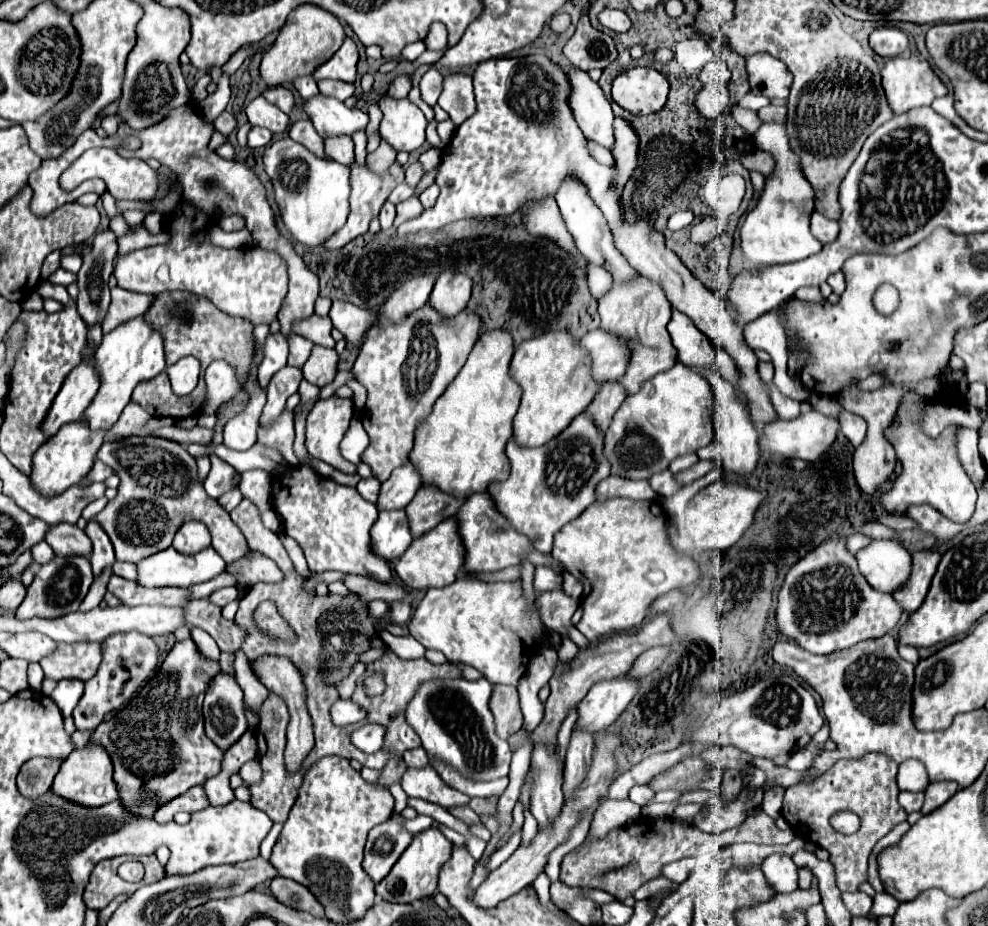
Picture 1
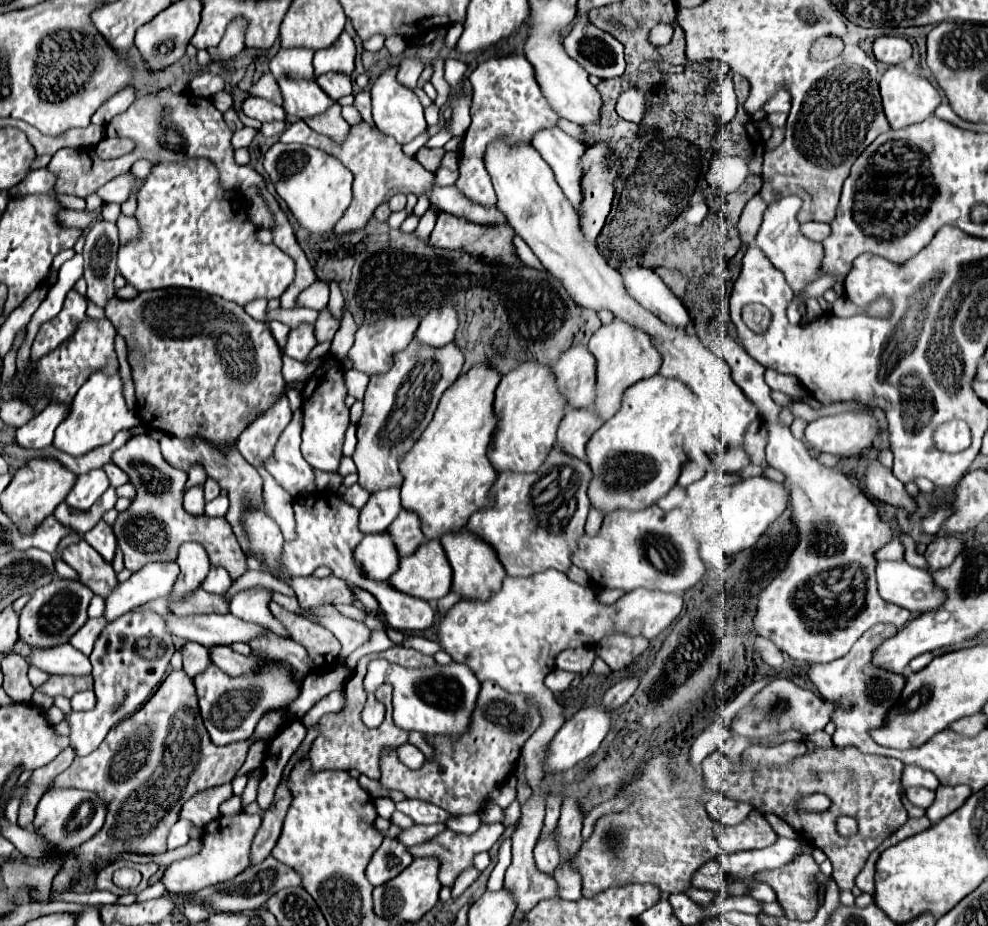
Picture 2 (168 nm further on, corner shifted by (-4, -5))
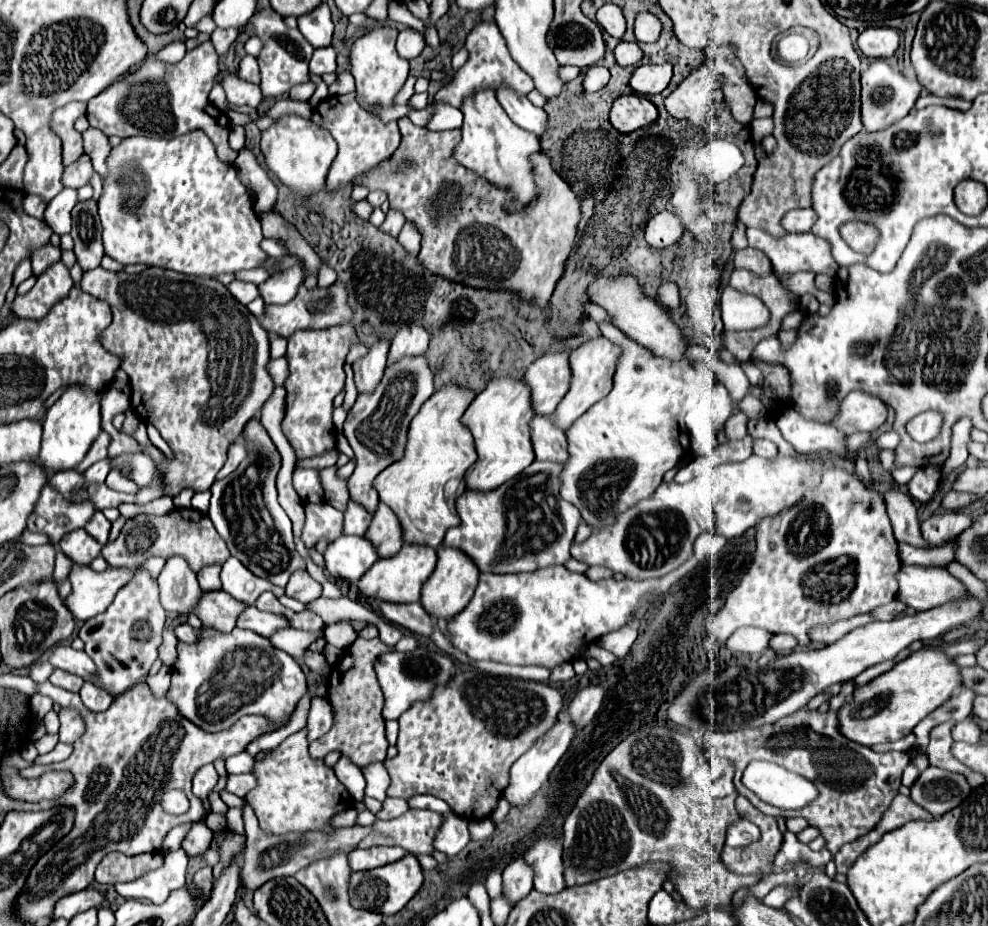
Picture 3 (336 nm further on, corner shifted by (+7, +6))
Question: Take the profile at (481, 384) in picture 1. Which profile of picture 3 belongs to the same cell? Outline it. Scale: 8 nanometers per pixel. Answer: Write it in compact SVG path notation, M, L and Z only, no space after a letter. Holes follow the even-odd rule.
M446 384L446 388L436 390L410 422L402 460L390 464L390 468L382 470L374 480L380 500L396 512L404 528L404 540L410 544L436 548L442 544L446 530L460 524L454 502L466 490L466 470L476 462L472 434L460 418L474 396L476 394L468 388L454 388L454 384ZM448 480L458 480L458 492L452 496L446 494Z

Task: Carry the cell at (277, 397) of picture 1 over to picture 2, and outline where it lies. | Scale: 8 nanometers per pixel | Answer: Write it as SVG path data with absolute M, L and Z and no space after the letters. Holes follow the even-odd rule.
M281 397L271 411L255 419L239 437L237 451L243 455L247 463L255 469L263 467L263 463L273 455L273 447L281 435L281 431L291 421L291 409L287 397Z

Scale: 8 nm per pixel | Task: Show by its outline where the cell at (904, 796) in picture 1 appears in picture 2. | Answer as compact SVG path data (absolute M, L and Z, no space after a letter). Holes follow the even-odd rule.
M909 787L907 791L905 791L905 795L907 795L907 799L913 803L913 805L919 805L919 807L929 807L931 803L933 803L933 799L935 799L935 791L931 791L931 789L925 789L925 787Z

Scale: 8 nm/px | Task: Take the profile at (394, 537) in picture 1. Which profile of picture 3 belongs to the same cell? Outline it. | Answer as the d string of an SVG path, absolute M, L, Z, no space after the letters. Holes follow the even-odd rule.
M340 536L328 544L324 552L326 570L334 578L358 582L376 560L380 560L374 544L364 536Z

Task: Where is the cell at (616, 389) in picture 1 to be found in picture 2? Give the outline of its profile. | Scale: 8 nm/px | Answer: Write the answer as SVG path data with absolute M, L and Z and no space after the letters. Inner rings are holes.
M567 409L557 427L555 447L561 449L565 455L585 461L585 443L589 441L589 435L597 431L599 425L603 425L603 421L597 419L597 415L593 415L589 409L583 411Z

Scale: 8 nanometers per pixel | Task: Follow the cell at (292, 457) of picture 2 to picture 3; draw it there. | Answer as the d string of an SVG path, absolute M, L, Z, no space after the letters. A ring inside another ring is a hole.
M296 464L292 472L292 484L304 502L324 502L324 490L318 478L318 470L302 468Z

